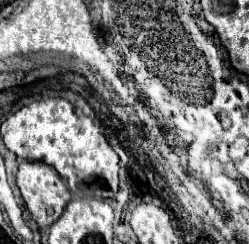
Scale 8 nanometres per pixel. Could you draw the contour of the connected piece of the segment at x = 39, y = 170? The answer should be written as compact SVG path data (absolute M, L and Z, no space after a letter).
M38 161L20 163L16 185L38 227L52 225L72 197L64 179L52 167Z

